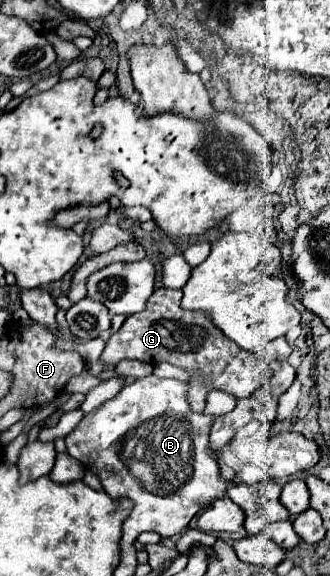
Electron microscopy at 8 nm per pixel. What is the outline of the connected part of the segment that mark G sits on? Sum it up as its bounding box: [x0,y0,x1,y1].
[100,289,270,413]

